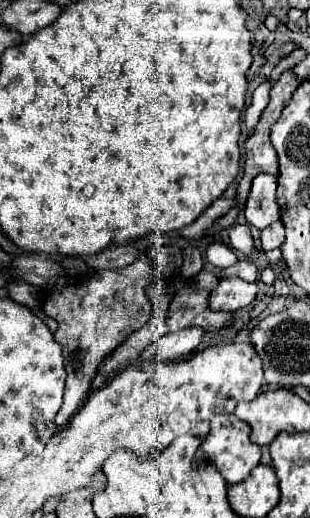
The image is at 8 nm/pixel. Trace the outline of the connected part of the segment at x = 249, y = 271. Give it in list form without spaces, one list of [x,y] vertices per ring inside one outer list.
[[[239,258],[239,262],[235,266],[231,266],[231,268],[221,272],[221,276],[239,276],[239,278],[245,278],[247,282],[255,282],[257,274],[259,274],[259,270],[257,270],[257,266],[249,258],[247,260]]]

